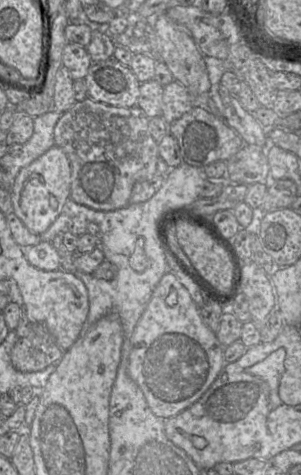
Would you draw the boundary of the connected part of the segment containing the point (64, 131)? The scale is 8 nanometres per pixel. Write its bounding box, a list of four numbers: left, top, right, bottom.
[54,97,158,211]

